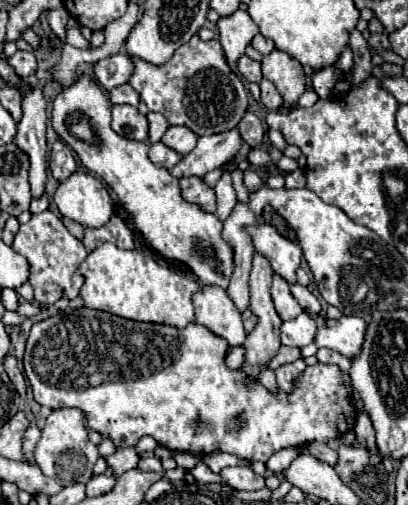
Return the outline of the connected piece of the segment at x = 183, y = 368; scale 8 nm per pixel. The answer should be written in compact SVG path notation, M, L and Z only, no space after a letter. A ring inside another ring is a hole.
M81 307L77 311L73 311L73 325L71 325L71 317L65 315L55 315L49 317L45 321L39 321L31 327L29 339L27 339L27 347L25 347L25 357L23 357L23 367L25 367L25 377L33 389L33 397L39 405L49 407L49 409L59 409L59 407L75 407L81 409L85 413L85 423L89 429L99 431L105 437L111 437L115 447L127 447L127 445L135 445L141 437L149 435L153 437L159 445L171 449L171 451L191 451L195 455L207 455L213 451L225 451L249 461L263 461L267 463L267 459L285 447L299 447L305 445L309 441L327 441L333 437L341 437L343 433L353 429L353 421L355 421L355 407L351 403L351 381L349 377L343 377L341 371L335 365L323 365L317 363L315 367L307 367L305 373L301 375L297 387L293 389L291 395L285 393L277 393L271 395L261 383L253 383L253 385L243 385L243 373L241 371L229 371L225 367L225 355L229 351L229 345L225 339L215 337L209 329L205 329L203 325L197 323L189 323L183 331L175 329L175 327L167 327L167 325L157 325L157 323L139 323L139 321L129 321L105 311L97 311L97 309L89 309L89 307Z

